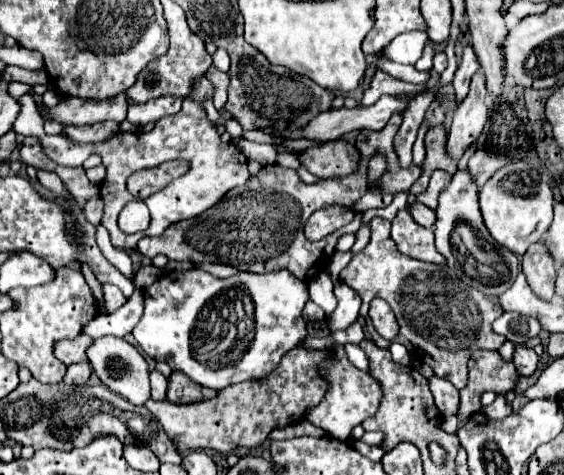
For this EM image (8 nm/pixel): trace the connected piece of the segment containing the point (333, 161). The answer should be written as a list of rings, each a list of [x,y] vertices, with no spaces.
[[[348,140],[324,142],[316,148],[308,148],[296,154],[300,164],[304,164],[318,178],[348,176],[356,170],[358,150]]]

